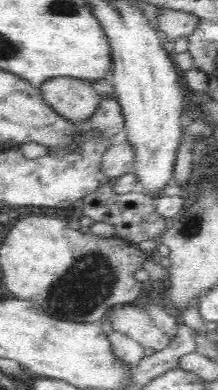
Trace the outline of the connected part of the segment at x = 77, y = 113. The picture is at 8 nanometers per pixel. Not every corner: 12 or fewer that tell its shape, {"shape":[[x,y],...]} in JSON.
{"shape":[[56,77],[38,88],[59,115],[88,120],[99,103],[92,82]]}

